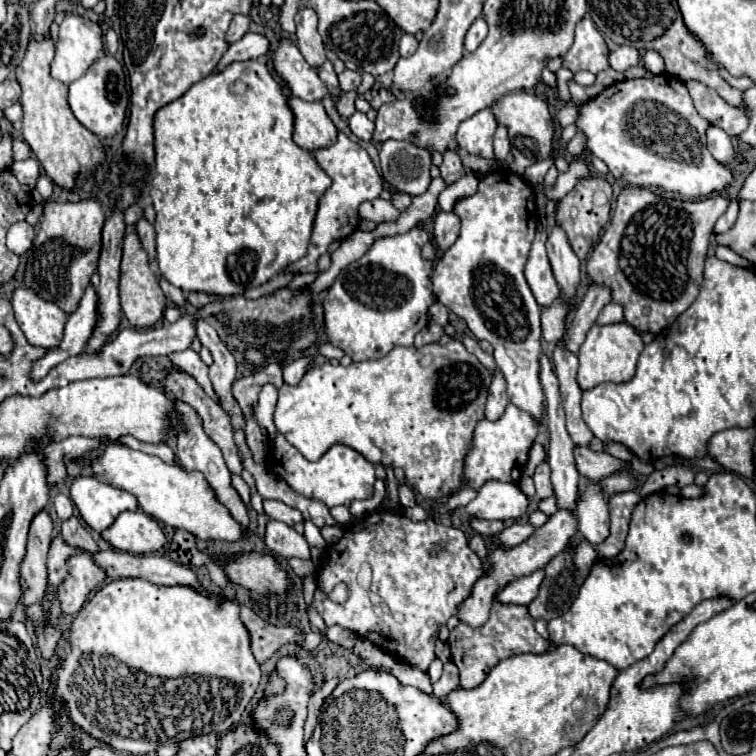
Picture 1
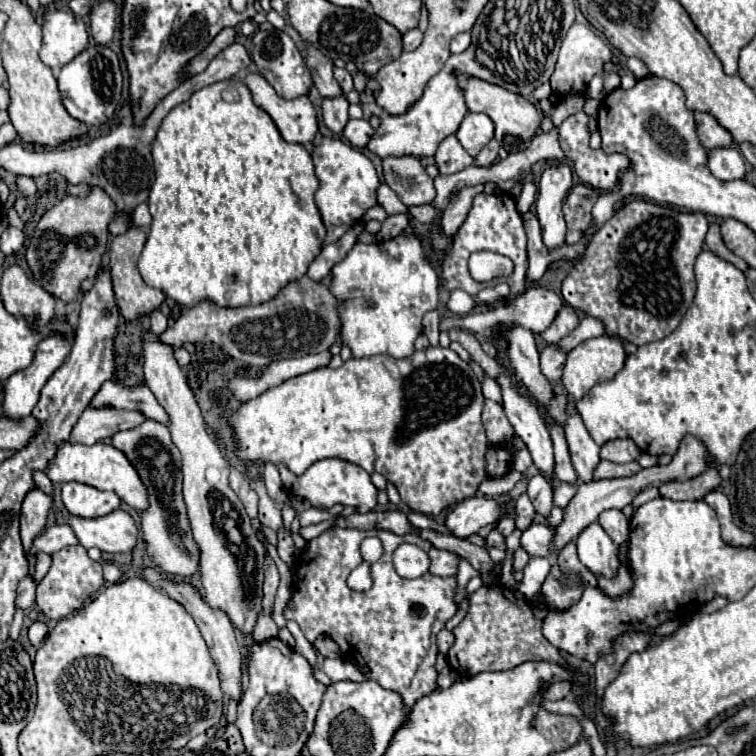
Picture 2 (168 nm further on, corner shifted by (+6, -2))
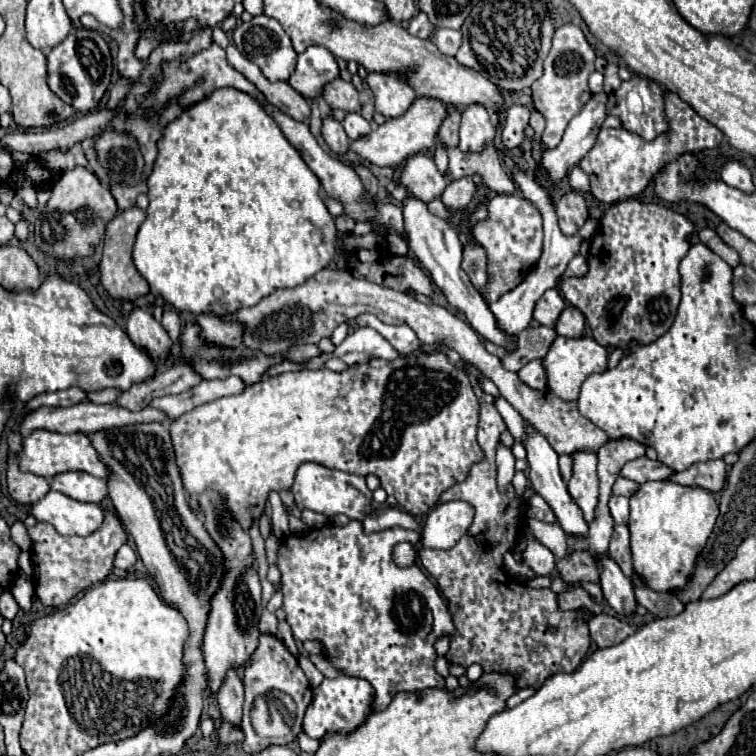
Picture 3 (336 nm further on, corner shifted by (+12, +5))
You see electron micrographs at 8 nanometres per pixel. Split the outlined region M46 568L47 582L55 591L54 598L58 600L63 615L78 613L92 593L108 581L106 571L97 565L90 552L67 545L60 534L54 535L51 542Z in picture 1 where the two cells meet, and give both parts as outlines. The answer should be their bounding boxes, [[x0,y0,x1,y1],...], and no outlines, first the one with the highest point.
[[47,534,79,586],[51,549,108,616]]

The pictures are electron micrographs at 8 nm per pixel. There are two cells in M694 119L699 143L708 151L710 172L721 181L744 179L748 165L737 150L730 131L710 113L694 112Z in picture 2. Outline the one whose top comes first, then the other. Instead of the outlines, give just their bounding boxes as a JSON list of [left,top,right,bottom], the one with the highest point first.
[[694,112,736,151],[707,146,748,181]]

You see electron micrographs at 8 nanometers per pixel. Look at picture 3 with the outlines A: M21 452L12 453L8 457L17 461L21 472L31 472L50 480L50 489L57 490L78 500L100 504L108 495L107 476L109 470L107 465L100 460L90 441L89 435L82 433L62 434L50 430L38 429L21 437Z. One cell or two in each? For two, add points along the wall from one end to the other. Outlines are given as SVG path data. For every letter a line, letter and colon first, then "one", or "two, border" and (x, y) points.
A: two, border (49, 479), (55, 473), (68, 470), (87, 471), (97, 477), (106, 479)

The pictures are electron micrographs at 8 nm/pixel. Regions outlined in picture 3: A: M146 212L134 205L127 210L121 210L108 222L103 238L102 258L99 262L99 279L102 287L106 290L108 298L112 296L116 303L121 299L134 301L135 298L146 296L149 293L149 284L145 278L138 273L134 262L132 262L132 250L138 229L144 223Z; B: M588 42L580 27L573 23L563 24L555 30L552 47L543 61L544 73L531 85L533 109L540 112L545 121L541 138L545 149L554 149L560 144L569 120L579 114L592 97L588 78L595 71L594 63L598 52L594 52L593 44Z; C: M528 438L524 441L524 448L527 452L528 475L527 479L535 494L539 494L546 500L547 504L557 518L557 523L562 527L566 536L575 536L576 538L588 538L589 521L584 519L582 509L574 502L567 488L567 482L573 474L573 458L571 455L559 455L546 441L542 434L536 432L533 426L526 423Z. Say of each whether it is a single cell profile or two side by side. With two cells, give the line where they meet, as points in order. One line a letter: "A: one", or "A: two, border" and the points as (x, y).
A: one
B: one
C: two, border (559, 455), (559, 472), (566, 482)

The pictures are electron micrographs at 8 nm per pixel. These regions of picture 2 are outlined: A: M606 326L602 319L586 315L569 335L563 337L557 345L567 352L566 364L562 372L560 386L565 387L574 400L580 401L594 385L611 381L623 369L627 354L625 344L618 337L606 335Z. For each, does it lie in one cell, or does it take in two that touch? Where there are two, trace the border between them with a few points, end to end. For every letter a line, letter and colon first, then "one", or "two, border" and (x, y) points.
A: two, border (604, 334), (579, 342), (567, 352)

